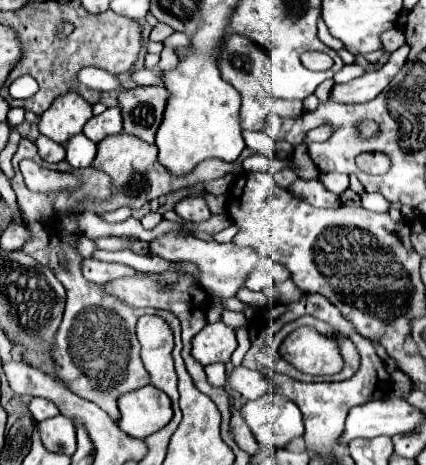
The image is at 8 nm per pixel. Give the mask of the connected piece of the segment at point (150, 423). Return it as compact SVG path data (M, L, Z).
M143 386L119 398L119 428L133 438L147 438L161 430L171 418L171 400L155 386Z

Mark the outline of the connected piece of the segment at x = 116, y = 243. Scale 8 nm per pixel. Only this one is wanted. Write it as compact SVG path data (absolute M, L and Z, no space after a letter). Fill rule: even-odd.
M97 238L97 248L101 250L131 250L135 254L149 254L149 242L137 238Z

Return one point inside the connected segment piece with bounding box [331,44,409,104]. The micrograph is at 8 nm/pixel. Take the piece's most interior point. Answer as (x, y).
(366, 87)

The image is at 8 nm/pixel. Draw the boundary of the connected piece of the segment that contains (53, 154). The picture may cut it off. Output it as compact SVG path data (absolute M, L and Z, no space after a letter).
M39 136L35 140L35 146L39 148L39 156L45 160L45 162L61 162L65 160L65 148L57 142L53 142L51 138L47 136Z

